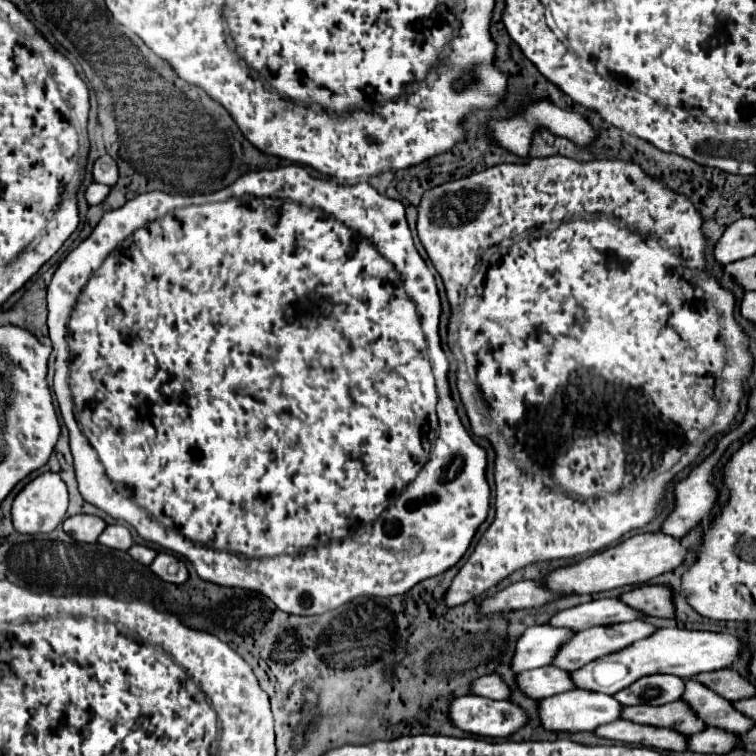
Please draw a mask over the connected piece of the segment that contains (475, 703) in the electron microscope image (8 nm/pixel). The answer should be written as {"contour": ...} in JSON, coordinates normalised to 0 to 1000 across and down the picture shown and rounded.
{"contour":[[[632,919],[601,925],[595,930],[593,948],[601,962],[632,975],[672,975],[696,956],[696,946],[685,933]]]}

